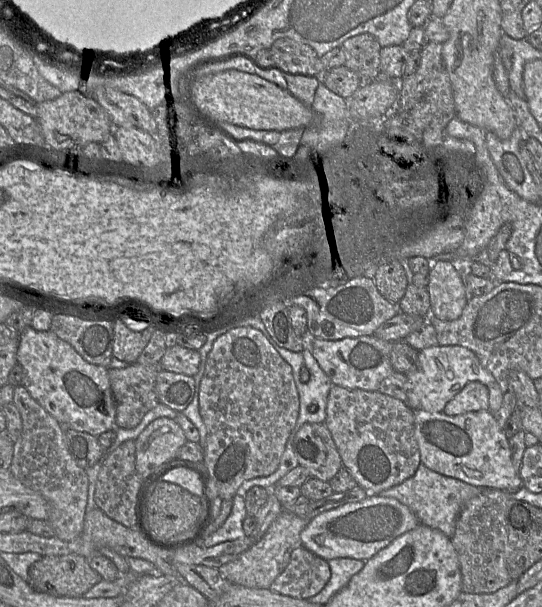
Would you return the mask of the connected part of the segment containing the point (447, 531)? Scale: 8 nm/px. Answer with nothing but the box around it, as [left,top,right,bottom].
[376,462,482,538]

